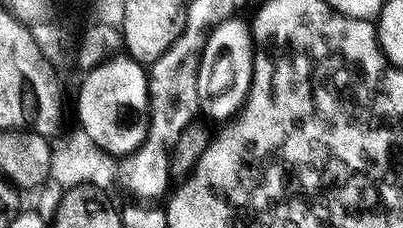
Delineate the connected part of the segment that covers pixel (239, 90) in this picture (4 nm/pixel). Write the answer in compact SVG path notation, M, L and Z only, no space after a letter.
M231 18L221 22L208 36L198 66L197 86L199 111L219 122L228 122L244 106L252 85L254 45L249 21Z

